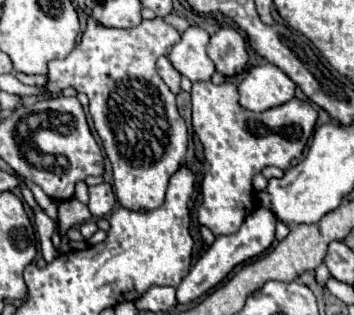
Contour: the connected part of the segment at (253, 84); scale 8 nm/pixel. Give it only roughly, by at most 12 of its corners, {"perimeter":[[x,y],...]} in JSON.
{"perimeter":[[280,67],[250,69],[240,105],[260,113],[290,101],[296,85]]}

